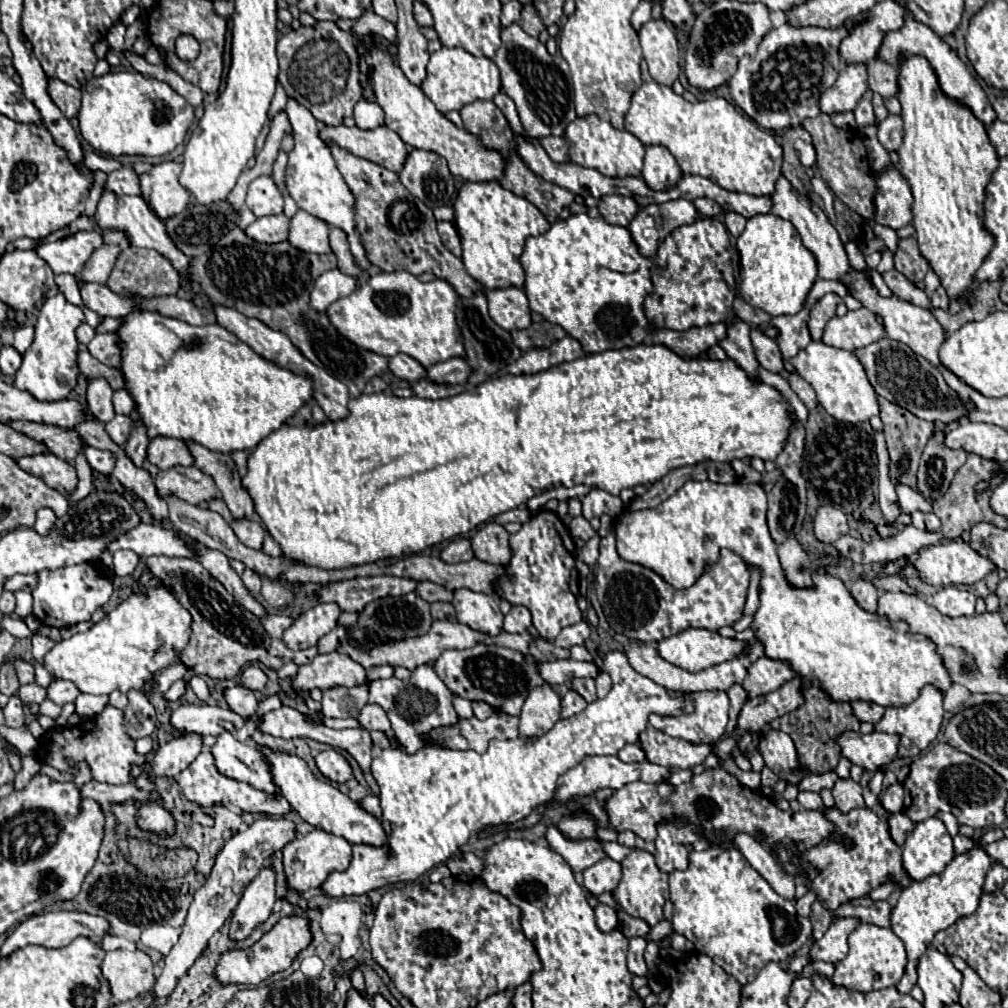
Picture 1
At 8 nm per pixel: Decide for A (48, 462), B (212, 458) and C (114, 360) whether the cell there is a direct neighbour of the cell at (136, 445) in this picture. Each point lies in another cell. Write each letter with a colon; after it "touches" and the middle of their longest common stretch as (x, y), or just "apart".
A: apart
B: apart
C: apart

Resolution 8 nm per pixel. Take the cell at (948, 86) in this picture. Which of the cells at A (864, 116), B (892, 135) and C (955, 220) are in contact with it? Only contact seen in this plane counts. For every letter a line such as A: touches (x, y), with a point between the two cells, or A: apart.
A: apart
B: apart
C: touches (941, 89)

